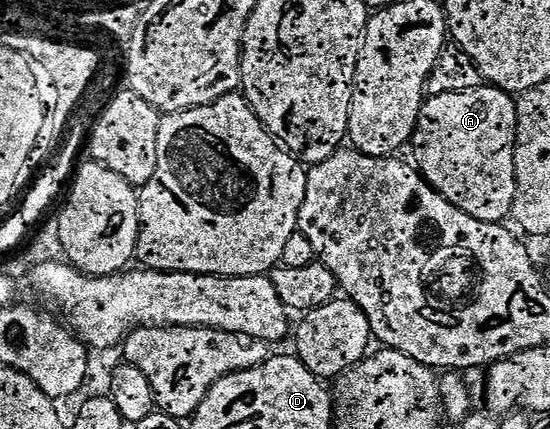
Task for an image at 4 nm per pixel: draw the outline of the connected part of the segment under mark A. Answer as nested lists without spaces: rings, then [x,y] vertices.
[[[484,86],[432,96],[424,103],[419,130],[413,137],[414,147],[419,147],[417,167],[435,191],[465,214],[490,224],[506,221],[515,201],[515,131],[518,125],[516,97],[502,88]]]

